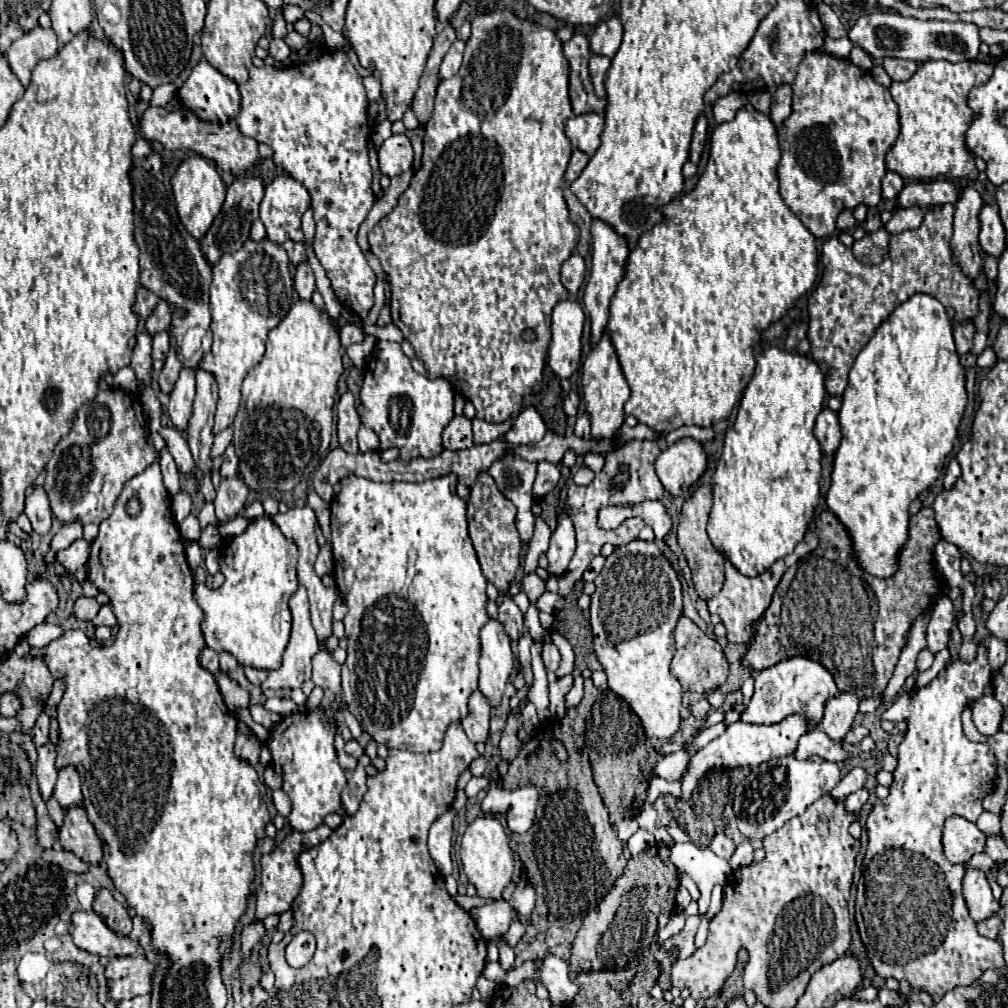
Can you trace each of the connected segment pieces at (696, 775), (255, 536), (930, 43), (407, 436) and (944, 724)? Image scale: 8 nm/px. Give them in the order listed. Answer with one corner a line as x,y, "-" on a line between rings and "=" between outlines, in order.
790,715
786,717
782,723
776,725
752,725
752,723
744,723
744,721
736,721
732,725
726,727
726,731
716,737
714,741
710,741
706,747
702,747
688,763
686,771
680,777
682,783
682,801
688,801
692,791
698,785
698,779
704,777
706,771
710,769
736,769
736,767
758,767
764,761
770,761
774,757
784,757
790,755
800,739
800,735
804,735
806,731
812,731
806,723
806,719
802,719
800,715
=
268,517
252,519
248,529
226,541
222,555
224,585
216,591
198,591
198,603
204,611
202,635
206,645
216,653
230,653
240,665
254,669
278,669
282,651
290,637
290,597
298,591
296,561
298,549
278,531
=
876,11
872,15
862,15
854,27
848,31
848,39
864,49
870,57
898,57
898,59
914,59
914,61
930,61
930,59
948,59
952,63
970,61
978,57
978,27
972,23
948,23
948,21
920,21
914,17
902,17
896,11
=
378,341
378,347
374,351
372,361
368,363
368,373
366,379
362,383
360,389
360,419
362,425
370,427
378,439
380,439
380,447
382,449
390,449
390,447
398,447
400,455
398,459
402,461
412,461
418,457
430,459
442,453
442,431
444,427
450,423
450,419
454,417
454,393
450,383
446,383
444,379
428,379
420,373
416,373
410,365
410,359
402,353
400,343
392,343
392,341
=
978,645
978,655
972,663
962,663
958,659
952,661
952,665
940,671
930,685
920,689
914,697
908,697
906,691
898,693
894,703
882,713
882,719
894,723
906,721
908,731
900,743
898,767
892,773
894,781
890,785
890,795
886,799
878,799
866,817
868,849
862,861
864,873
856,893
856,909
860,911
860,915
856,915
856,925
870,965
878,977
894,977
898,981
906,979
912,987
924,989
930,995
944,995
958,985
972,985
986,969
1000,969
1000,965
1004,965
1000,959
1000,943
978,935
976,923
970,919
968,909
964,907
962,877
966,873
966,865
954,865
944,857
940,835
944,819
950,815
962,815
970,821
976,821
982,813
982,799
994,789
998,769
994,751
988,745
972,743
964,735
960,723
964,707
972,705
974,699
984,693
990,675
986,649

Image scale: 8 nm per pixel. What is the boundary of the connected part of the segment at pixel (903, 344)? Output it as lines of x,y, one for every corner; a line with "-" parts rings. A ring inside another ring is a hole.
924,293
912,295
906,303
902,303
900,307
894,309
894,313
888,317
888,321
878,327
874,337
860,351
860,355
856,357
856,361
850,369
848,387
844,391
842,409
840,409
840,415
838,415
840,427
842,427
842,441
840,441
840,447
836,449
836,457
834,457
834,463
832,463
832,485
830,485
828,495
826,495
826,505
838,517
838,521
846,527
846,531
850,533
856,563
866,573
870,573
874,577
888,579
898,571
898,553
906,545
906,539
908,539
908,519
910,519
908,507
920,493
924,493
938,479
938,475
940,475
940,471
946,463
946,457
952,453
956,429
960,425
960,419
962,419
962,413
964,413
964,407
966,407
966,387
964,387
964,383
966,383
964,367
960,365
960,357
956,353
956,345
954,345
954,337
952,337
952,325
946,317
946,311
944,311
944,307
938,299
924,295

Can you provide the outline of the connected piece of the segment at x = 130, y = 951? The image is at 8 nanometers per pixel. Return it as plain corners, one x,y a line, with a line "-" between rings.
74,911
72,913
72,937
76,947
102,955
102,957
122,957
134,955
138,951
138,943
130,937
122,937
106,927
106,923
96,913

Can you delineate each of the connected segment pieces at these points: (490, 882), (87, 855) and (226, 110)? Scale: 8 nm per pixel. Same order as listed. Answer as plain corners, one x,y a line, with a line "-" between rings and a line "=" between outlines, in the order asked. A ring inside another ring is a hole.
484,815
474,819
474,823
466,827
462,835
462,843
460,843
460,859
462,859
462,869
468,881
476,887
476,895
498,901
502,897
502,891
510,885
512,869
514,869
512,849
498,817
=
82,807
66,811
64,825
60,827
60,845
88,865
98,865
102,861
102,843
=
202,59
186,79
186,83
176,91
176,97
180,99
180,105
188,111
192,111
200,121
212,121
212,123
228,123
232,121
240,111
240,93
238,85
224,77
218,69
214,69
206,59

